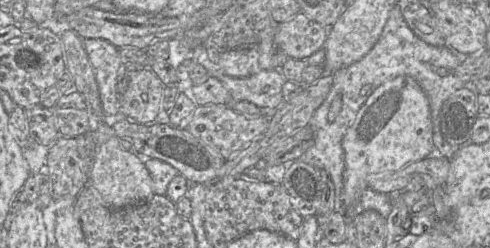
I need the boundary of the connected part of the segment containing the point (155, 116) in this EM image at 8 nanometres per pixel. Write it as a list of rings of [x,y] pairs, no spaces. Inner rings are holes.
[[[149,68],[136,72],[123,95],[121,112],[131,121],[142,125],[159,119],[165,84]]]

